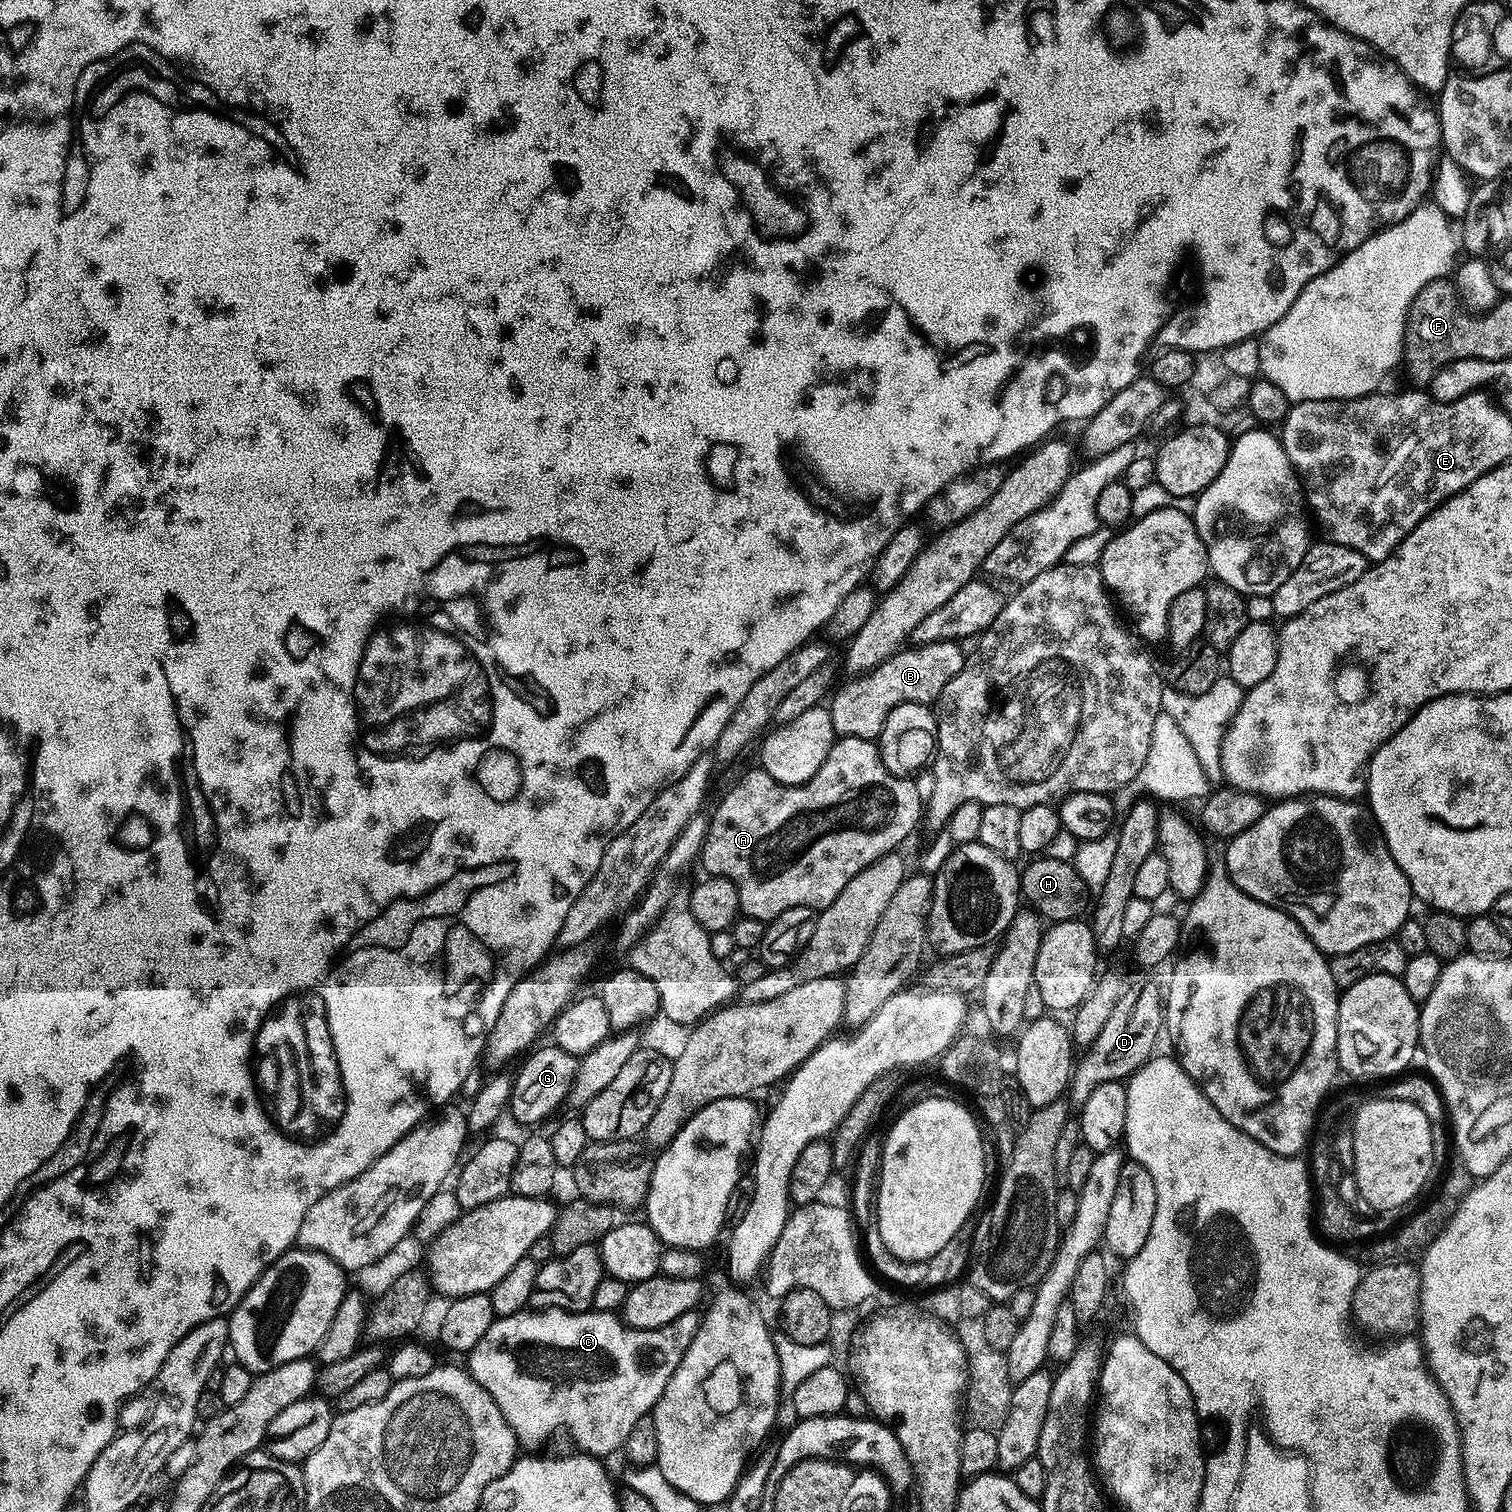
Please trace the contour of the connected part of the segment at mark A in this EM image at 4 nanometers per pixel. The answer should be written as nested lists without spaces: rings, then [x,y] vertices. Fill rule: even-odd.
[[[839,737],[832,745],[830,754],[826,754],[826,762],[822,762],[822,766],[818,766],[818,774],[814,774],[814,778],[810,778],[805,784],[779,784],[774,778],[770,778],[770,774],[766,774],[763,768],[759,766],[753,768],[753,772],[746,773],[721,798],[716,813],[711,813],[706,842],[698,861],[699,867],[704,867],[703,871],[707,875],[725,876],[730,878],[730,882],[734,882],[734,886],[738,890],[740,911],[750,918],[758,918],[767,922],[778,918],[778,914],[782,914],[782,910],[794,910],[794,906],[806,906],[817,910],[830,906],[830,902],[834,902],[834,898],[838,898],[838,894],[842,894],[846,882],[850,882],[850,878],[854,878],[854,874],[866,870],[866,866],[870,866],[887,852],[897,851],[901,847],[899,844],[915,830],[916,823],[920,820],[922,801],[918,796],[918,790],[915,789],[914,779],[890,774],[882,762],[879,747],[866,738]]]

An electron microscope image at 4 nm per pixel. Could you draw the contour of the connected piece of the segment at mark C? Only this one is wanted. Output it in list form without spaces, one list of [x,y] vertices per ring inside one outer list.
[[[557,1308],[525,1310],[513,1316],[498,1316],[496,1318],[496,1321],[490,1326],[490,1330],[486,1330],[486,1335],[483,1336],[482,1342],[478,1342],[478,1346],[474,1346],[472,1351],[467,1353],[466,1360],[468,1360],[468,1364],[466,1363],[466,1371],[488,1391],[490,1398],[494,1398],[494,1402],[498,1402],[506,1422],[516,1431],[517,1441],[523,1447],[524,1444],[528,1447],[525,1449],[537,1449],[534,1447],[542,1443],[551,1432],[556,1432],[559,1428],[569,1428],[572,1431],[573,1438],[576,1439],[577,1444],[581,1447],[579,1449],[583,1453],[597,1458],[605,1458],[604,1456],[610,1455],[611,1452],[619,1453],[623,1449],[626,1438],[630,1438],[630,1430],[634,1430],[634,1422],[638,1422],[638,1418],[647,1416],[652,1412],[663,1390],[666,1389],[666,1384],[670,1381],[671,1375],[678,1369],[680,1359],[686,1354],[687,1347],[694,1341],[701,1319],[701,1313],[693,1310],[682,1314],[678,1318],[674,1318],[674,1322],[670,1322],[661,1328],[634,1330],[633,1328],[626,1327],[615,1312],[597,1312],[595,1310],[567,1312]]]

